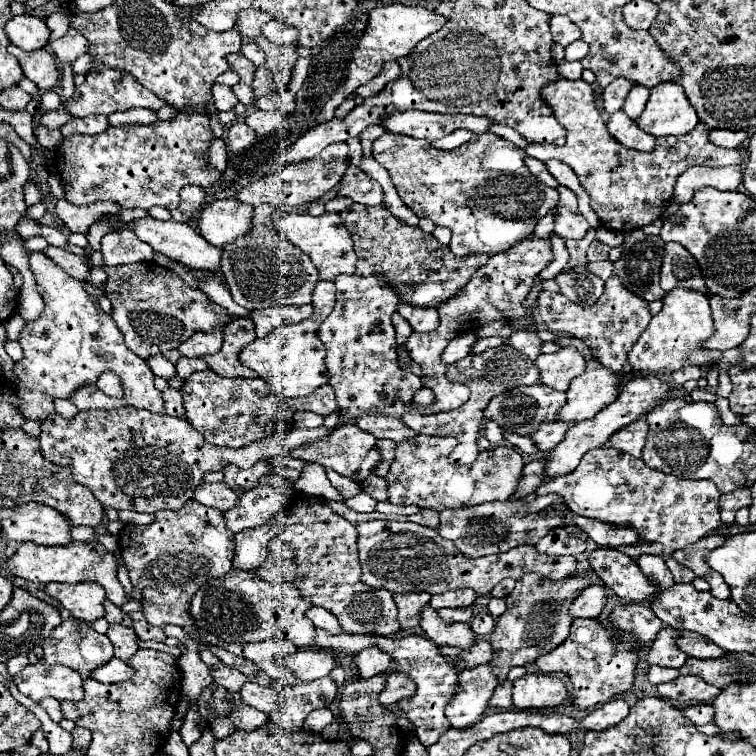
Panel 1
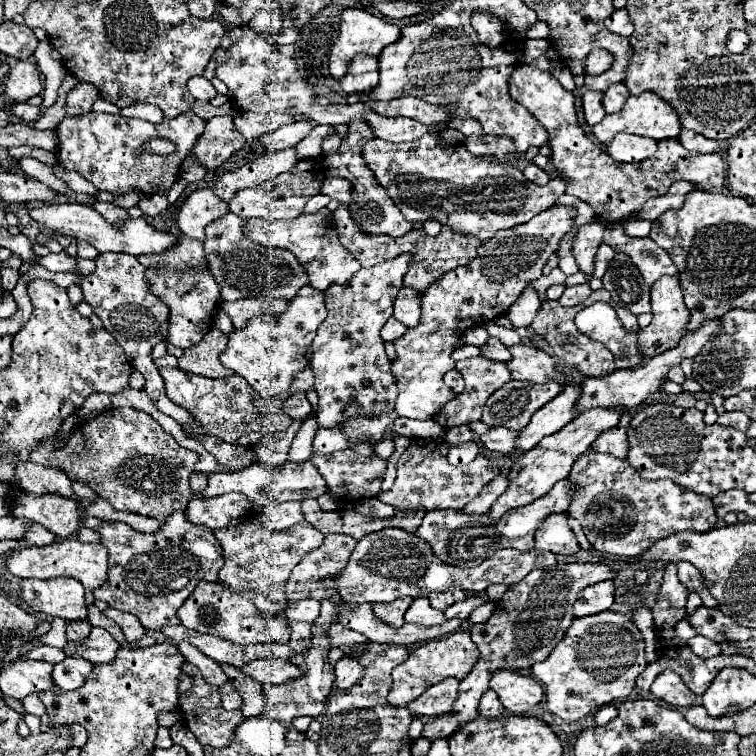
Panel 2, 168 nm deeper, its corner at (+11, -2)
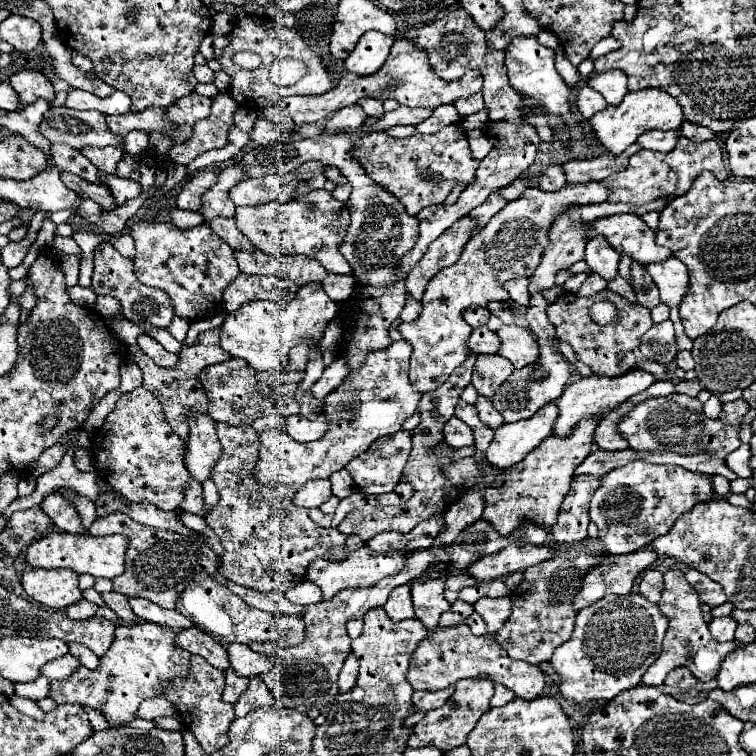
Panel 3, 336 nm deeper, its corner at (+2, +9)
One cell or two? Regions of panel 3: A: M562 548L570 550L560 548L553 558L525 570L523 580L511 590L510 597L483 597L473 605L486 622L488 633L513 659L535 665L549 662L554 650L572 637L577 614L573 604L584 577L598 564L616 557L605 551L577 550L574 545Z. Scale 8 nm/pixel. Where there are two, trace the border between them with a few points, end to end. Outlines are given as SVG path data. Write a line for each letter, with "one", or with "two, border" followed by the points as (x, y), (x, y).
A: two, border (509, 597), (510, 613), (493, 635)

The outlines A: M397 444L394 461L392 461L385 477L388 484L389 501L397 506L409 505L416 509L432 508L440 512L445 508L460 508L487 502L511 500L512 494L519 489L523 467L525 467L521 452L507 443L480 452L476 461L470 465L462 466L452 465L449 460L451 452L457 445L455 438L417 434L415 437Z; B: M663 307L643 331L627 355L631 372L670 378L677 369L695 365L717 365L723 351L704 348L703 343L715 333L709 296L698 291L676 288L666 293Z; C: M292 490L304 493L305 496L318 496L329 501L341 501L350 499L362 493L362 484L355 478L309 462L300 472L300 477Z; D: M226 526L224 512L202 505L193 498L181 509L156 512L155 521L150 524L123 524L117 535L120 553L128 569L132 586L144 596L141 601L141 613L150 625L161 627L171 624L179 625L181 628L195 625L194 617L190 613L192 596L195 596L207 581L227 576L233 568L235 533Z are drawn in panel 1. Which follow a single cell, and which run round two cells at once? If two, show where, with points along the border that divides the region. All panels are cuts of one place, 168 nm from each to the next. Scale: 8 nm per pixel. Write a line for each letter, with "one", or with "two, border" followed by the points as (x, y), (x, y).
A: one
B: one
C: two, border (325, 468), (329, 482), (344, 500)
D: one

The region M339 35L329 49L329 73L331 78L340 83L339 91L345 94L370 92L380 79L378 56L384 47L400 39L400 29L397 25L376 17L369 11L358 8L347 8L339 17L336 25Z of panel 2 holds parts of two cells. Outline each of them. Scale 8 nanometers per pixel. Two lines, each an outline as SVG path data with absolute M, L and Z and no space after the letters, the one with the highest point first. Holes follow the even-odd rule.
M347 8L343 10L336 27L339 30L339 35L329 49L329 73L331 73L331 78L336 80L341 79L345 72L348 72L348 65L352 63L355 55L379 56L381 51L384 51L384 47L388 47L389 44L400 39L400 29L397 25L386 21L382 17L376 17L364 9Z
M358 54L353 57L352 63L348 65L348 72L344 77L338 79L339 91L345 94L370 92L375 88L380 79L380 67L378 56L369 54Z

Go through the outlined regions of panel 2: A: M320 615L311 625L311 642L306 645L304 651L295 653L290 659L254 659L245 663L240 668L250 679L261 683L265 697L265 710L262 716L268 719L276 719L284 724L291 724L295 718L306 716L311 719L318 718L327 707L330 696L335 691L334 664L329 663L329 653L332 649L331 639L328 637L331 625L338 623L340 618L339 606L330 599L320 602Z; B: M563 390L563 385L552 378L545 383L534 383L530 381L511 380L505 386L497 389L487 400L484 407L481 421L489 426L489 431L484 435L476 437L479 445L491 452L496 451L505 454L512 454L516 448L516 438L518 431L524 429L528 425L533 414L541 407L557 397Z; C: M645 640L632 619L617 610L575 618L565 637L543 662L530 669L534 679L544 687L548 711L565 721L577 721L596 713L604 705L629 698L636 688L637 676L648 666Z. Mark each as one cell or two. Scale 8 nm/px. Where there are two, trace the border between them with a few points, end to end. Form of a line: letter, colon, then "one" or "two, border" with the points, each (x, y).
A: two, border (287, 660), (300, 668), (299, 676), (284, 682), (261, 685)
B: two, border (489, 427), (500, 425), (517, 431)
C: one

